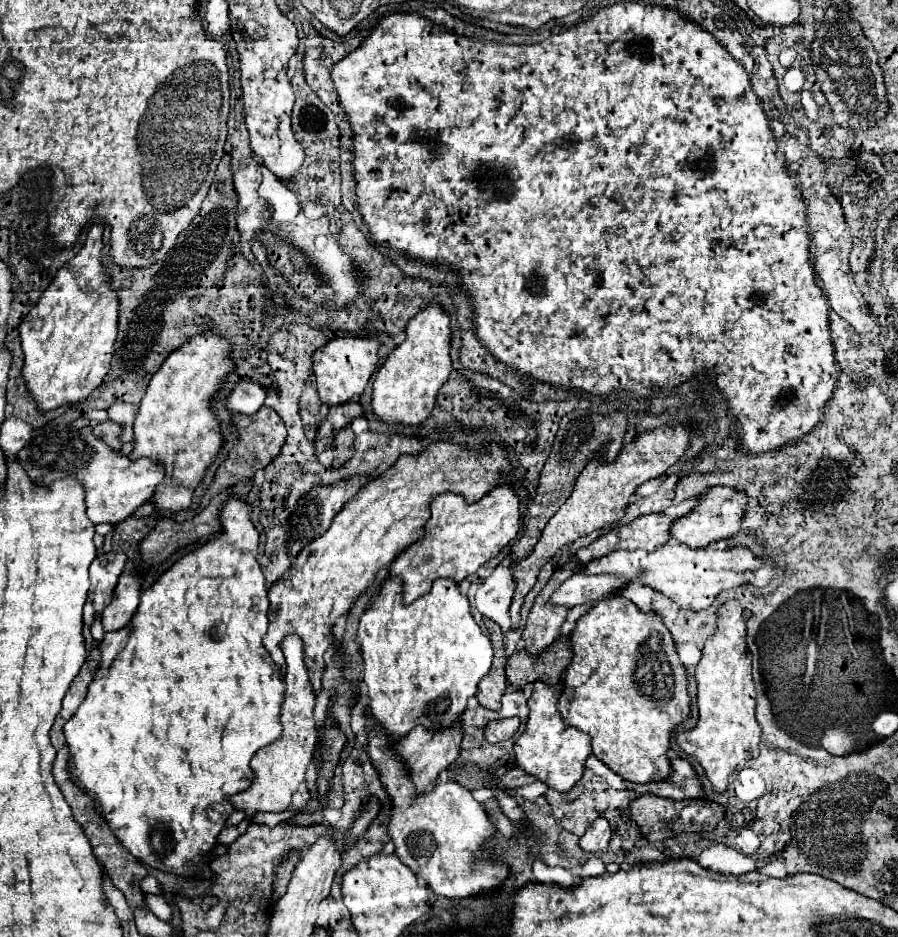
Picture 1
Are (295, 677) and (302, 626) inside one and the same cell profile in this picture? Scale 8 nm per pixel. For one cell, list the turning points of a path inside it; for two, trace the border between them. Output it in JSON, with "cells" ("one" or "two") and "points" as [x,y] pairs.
{"cells":"two","points":[[283,673],[285,672],[285,657],[281,650],[282,641],[290,635],[297,635],[302,640],[309,680],[314,693],[317,694]]}

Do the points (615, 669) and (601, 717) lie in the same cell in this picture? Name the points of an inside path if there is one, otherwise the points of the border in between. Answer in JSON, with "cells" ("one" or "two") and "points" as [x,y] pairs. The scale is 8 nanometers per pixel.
{"cells":"one","points":[[599,706]]}

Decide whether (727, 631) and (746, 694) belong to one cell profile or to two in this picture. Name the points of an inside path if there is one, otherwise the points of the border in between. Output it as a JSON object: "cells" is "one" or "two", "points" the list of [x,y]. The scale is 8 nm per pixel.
{"cells":"one","points":[[733,640],[730,657],[739,674],[740,693]]}

